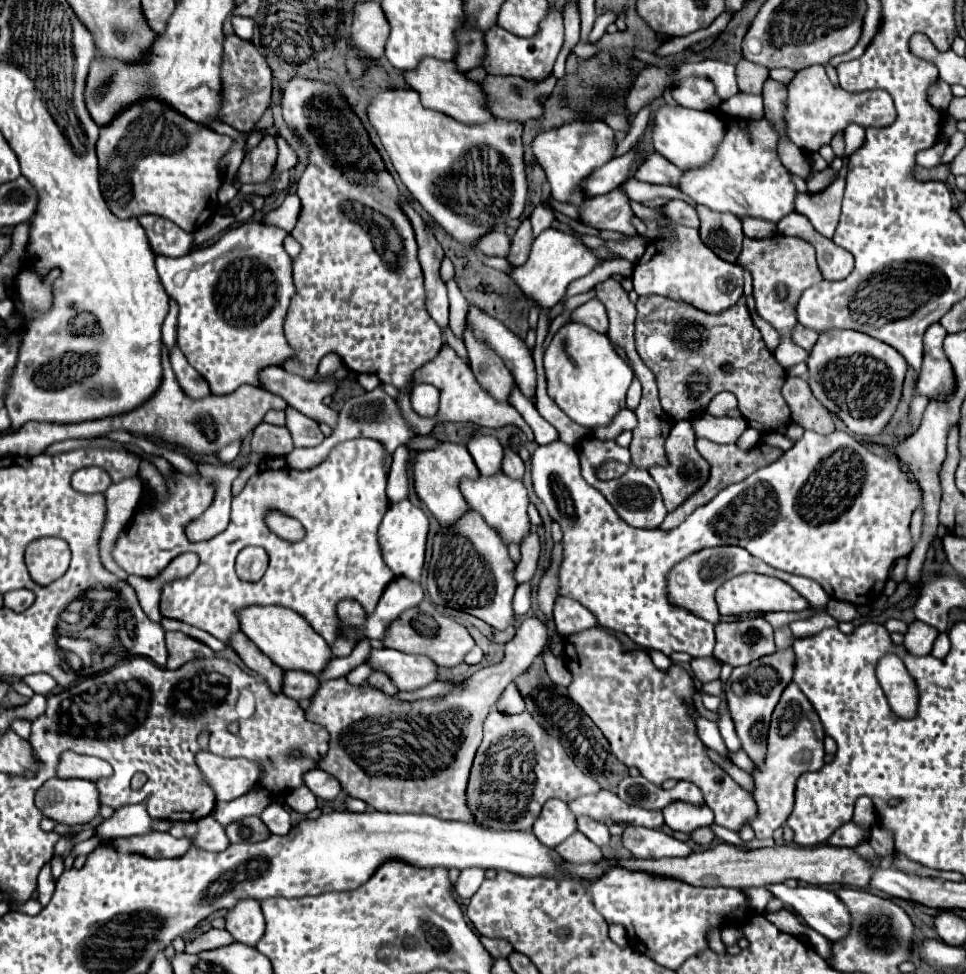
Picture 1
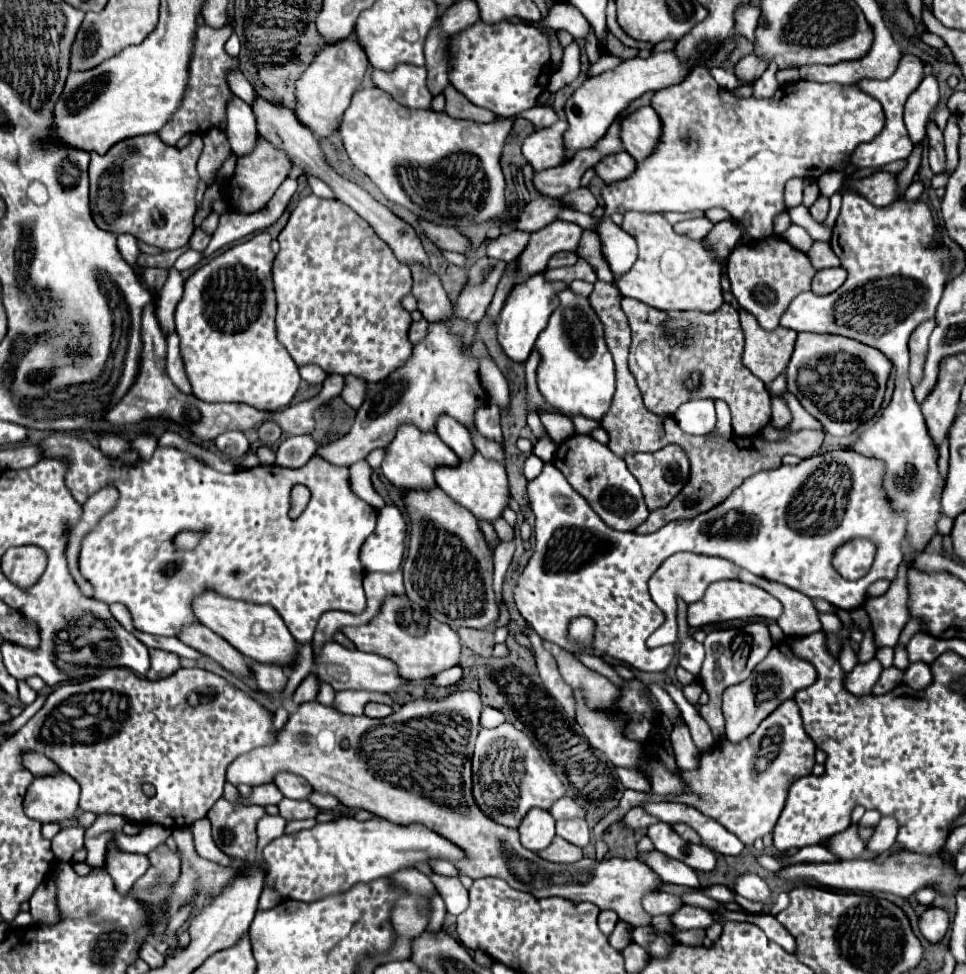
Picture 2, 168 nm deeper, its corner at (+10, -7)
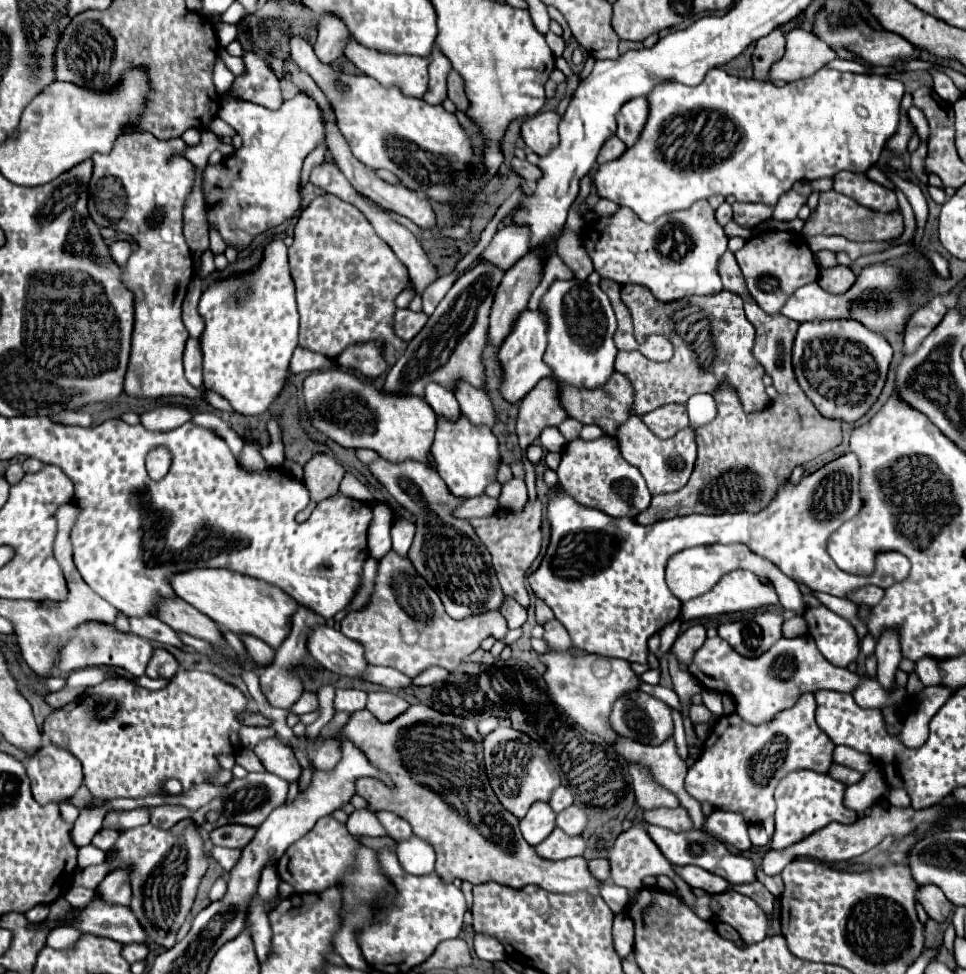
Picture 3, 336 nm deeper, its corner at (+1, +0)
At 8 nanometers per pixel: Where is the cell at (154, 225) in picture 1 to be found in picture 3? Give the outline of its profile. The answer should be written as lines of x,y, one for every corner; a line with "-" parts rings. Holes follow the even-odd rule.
116,240
116,242
110,244
110,252
112,252
112,258
116,258
116,262
120,266
124,266
126,260
130,258
130,254
132,254
132,244
126,242
126,240

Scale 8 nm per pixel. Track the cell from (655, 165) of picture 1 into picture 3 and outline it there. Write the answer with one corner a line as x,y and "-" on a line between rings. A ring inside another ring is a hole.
610,138
610,142
606,142
606,146
602,146
600,154
598,154
598,164
606,164
612,160
618,160
622,154
626,152
626,144
620,138

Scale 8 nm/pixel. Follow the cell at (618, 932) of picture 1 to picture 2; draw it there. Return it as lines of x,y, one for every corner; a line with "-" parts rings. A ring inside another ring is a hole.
601,911
601,913
599,913
599,929
601,929
605,935
611,935
611,931
613,931
615,925
617,925
617,921
619,921
619,917
617,917
617,913
613,913
613,911

